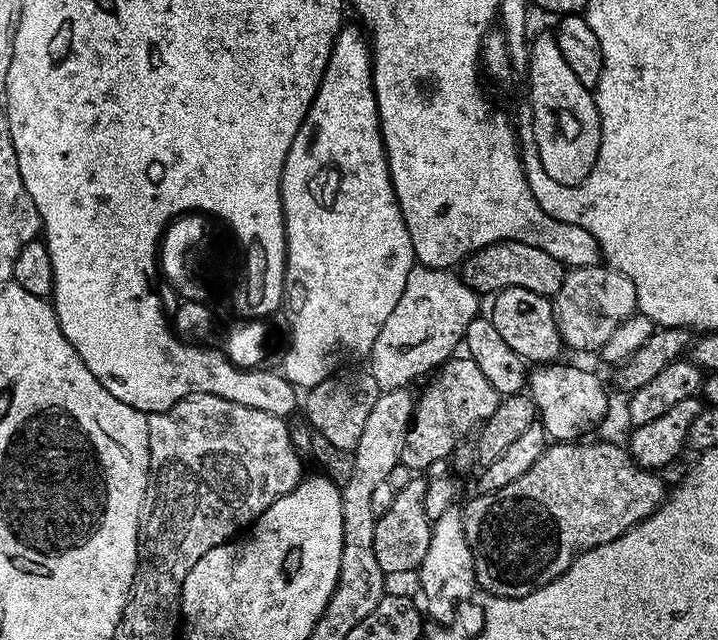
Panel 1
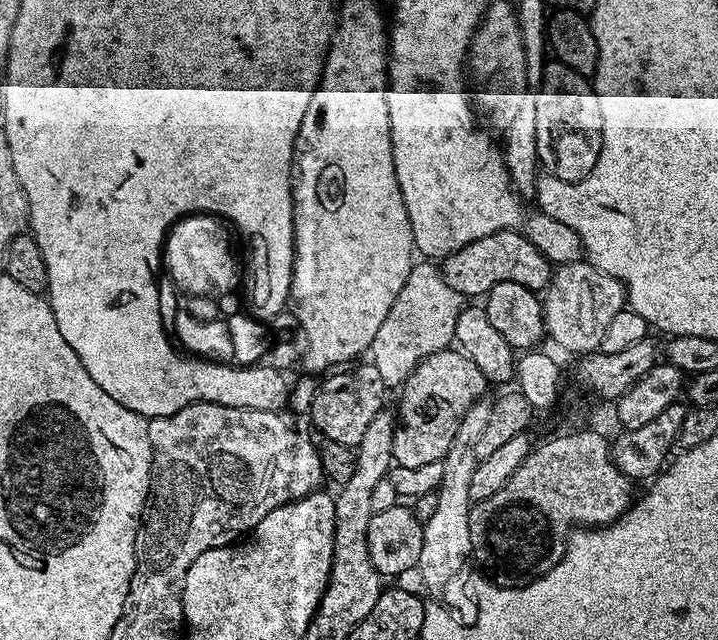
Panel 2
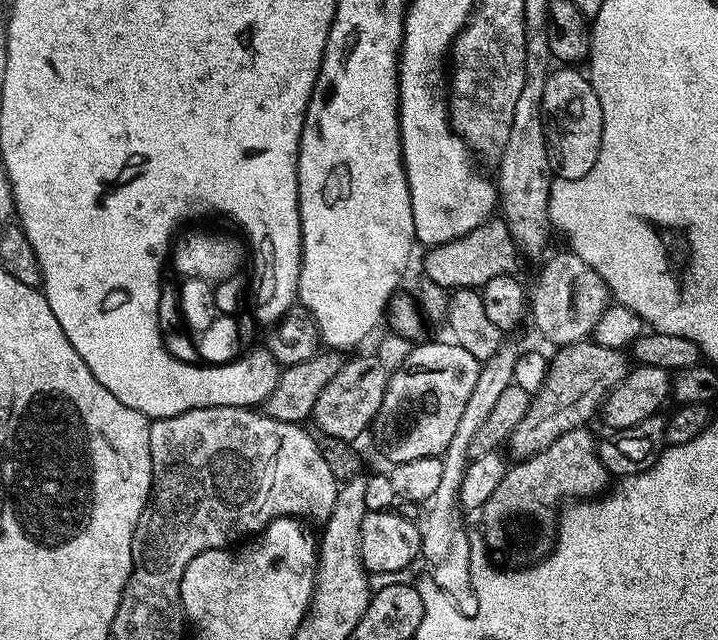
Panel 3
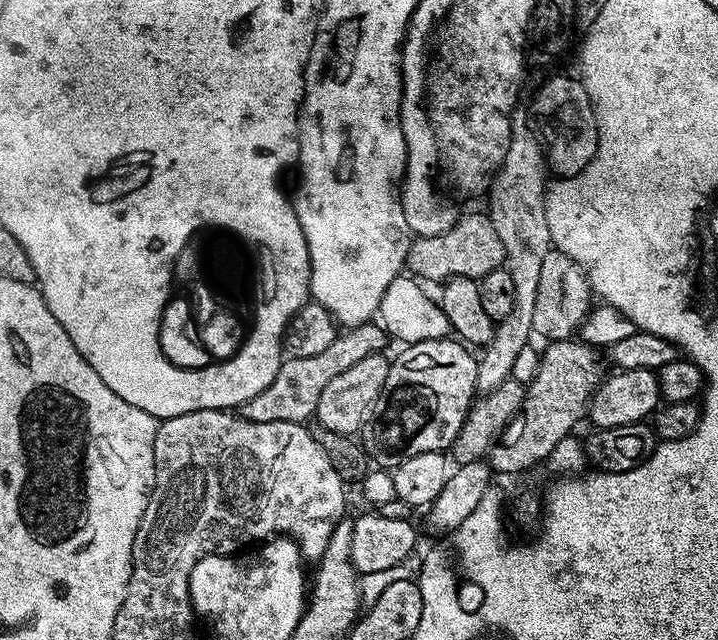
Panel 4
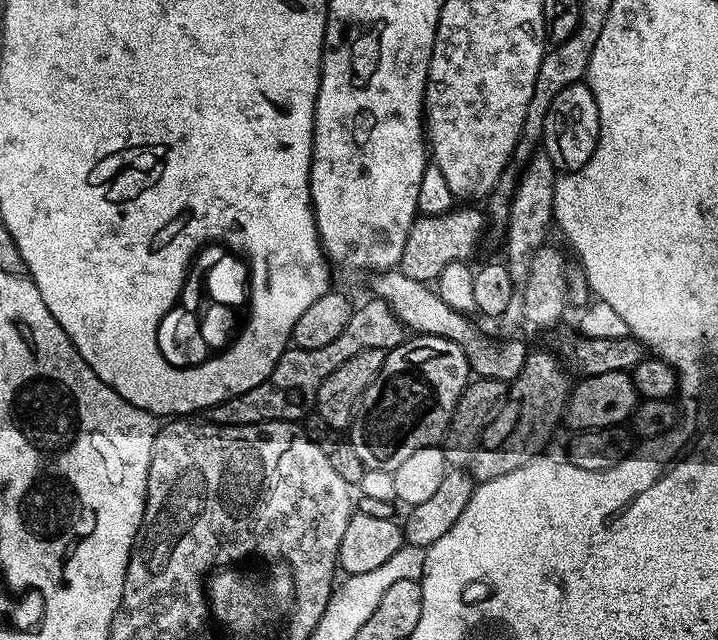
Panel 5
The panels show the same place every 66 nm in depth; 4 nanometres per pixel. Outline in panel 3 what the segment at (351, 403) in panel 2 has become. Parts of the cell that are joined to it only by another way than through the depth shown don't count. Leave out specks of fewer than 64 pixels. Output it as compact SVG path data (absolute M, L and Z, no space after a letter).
M379 355L360 356L357 360L341 363L338 374L326 382L326 390L318 394L318 402L314 402L311 423L326 434L334 434L334 438L342 438L349 442L359 441L364 431L373 427L378 410L382 406L382 398L386 394L390 370L380 361Z

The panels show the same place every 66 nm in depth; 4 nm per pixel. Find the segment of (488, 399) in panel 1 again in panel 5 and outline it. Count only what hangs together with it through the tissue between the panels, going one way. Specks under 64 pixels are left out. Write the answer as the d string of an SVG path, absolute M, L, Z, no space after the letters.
M416 334L391 349L384 357L384 365L374 387L365 392L358 415L350 425L352 445L354 450L358 450L358 458L362 458L365 469L393 472L402 466L402 462L406 462L406 458L410 458L410 454L439 445L444 439L444 433L448 431L448 423L452 421L460 395L469 383L468 355L452 340Z

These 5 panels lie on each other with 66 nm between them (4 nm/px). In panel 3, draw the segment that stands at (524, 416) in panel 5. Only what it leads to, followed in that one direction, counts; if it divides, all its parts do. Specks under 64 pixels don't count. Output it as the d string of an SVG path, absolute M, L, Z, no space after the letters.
M595 339L580 340L555 349L548 362L548 373L542 386L532 396L518 430L510 434L506 452L513 461L519 462L534 454L542 454L546 446L558 442L562 434L575 428L585 427L595 412L601 411L604 400L616 390L618 382L630 374L630 356L627 351L602 346Z

